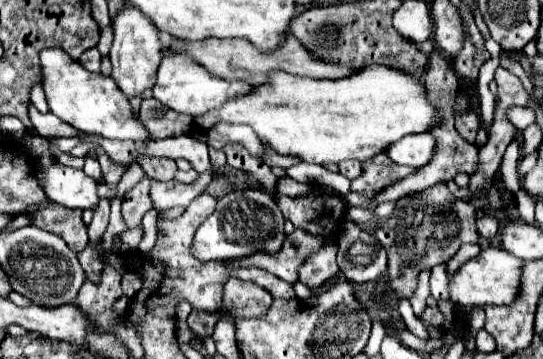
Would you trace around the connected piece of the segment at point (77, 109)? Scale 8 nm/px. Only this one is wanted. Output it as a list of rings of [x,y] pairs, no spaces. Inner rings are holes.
[[[43,49],[41,51],[43,67],[43,89],[51,113],[69,123],[81,133],[99,135],[103,139],[131,139],[147,143],[151,135],[145,125],[135,117],[129,99],[121,93],[111,77],[89,73],[77,61],[73,61],[63,49]]]

